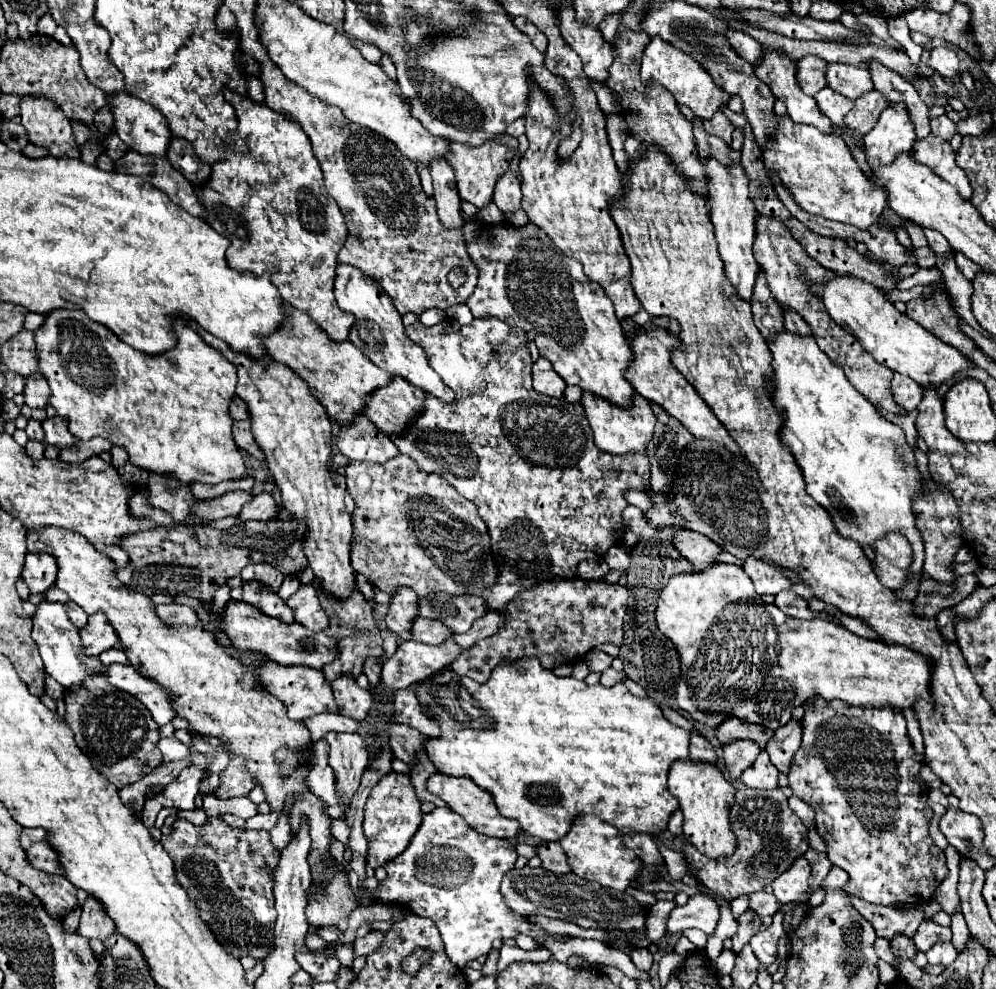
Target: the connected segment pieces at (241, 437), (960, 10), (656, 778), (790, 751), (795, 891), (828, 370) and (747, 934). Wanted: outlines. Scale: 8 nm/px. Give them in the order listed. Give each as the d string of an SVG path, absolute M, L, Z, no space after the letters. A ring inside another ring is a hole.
M246 419L246 421L234 421L234 441L236 441L236 445L242 449L242 451L246 451L248 455L252 455L252 457L256 457L258 461L264 461L264 455L262 455L262 451L260 451L260 447L256 445L256 441L254 441L254 437L252 437L252 431L250 431L250 419Z
M954 3L950 13L938 13L932 9L914 9L904 15L910 31L920 31L930 37L944 39L962 51L966 51L972 59L978 55L978 49L970 39L966 39L966 23L970 23L970 7L962 3Z
M520 659L516 663L502 663L500 667L496 667L492 671L492 677L484 685L480 685L472 679L466 679L466 677L458 677L452 671L446 671L444 675L436 677L434 681L416 683L410 689L416 691L422 707L434 709L440 717L438 723L442 729L442 737L440 739L428 739L428 745L426 745L430 761L436 765L436 769L446 773L446 775L454 775L454 777L470 777L476 785L480 785L482 789L492 793L494 803L504 817L516 819L526 833L540 837L542 841L560 841L570 831L572 821L578 815L586 815L586 813L602 817L606 823L618 827L626 835L634 835L634 833L660 835L662 831L668 829L668 819L678 809L678 799L668 791L666 775L668 775L670 765L674 761L690 757L688 755L690 733L686 729L670 723L664 717L662 709L652 699L634 697L622 683L616 683L614 687L602 687L600 683L598 685L586 685L584 681L578 681L574 677L556 677L552 671L546 671L538 663L538 659Z
M790 719L790 723L780 727L768 741L766 753L770 755L770 761L780 773L790 771L790 763L800 747L800 739L802 739L802 723L800 719Z
M798 857L794 861L794 867L790 867L786 873L782 873L774 883L774 895L782 901L782 903L800 903L800 901L808 901L810 897L810 885L808 885L808 877L810 877L810 863L804 857Z
M780 331L778 335L766 339L768 349L772 353L772 377L766 379L770 383L774 409L784 413L782 427L778 431L782 445L790 449L796 463L800 465L802 477L806 481L808 495L820 503L830 517L842 537L854 539L864 547L864 541L870 541L870 525L888 525L888 531L902 533L912 545L913 562L908 571L920 574L923 570L924 543L920 531L916 529L916 519L912 515L912 499L922 495L922 475L916 467L914 453L906 443L904 431L886 421L876 407L858 393L852 383L846 379L844 371L838 369L828 355L816 345L816 339L800 337L790 331Z
M746 911L744 915L740 915L736 921L738 921L738 933L732 937L732 949L738 953L748 941L750 941L750 937L752 937L752 921L754 921L754 911Z

